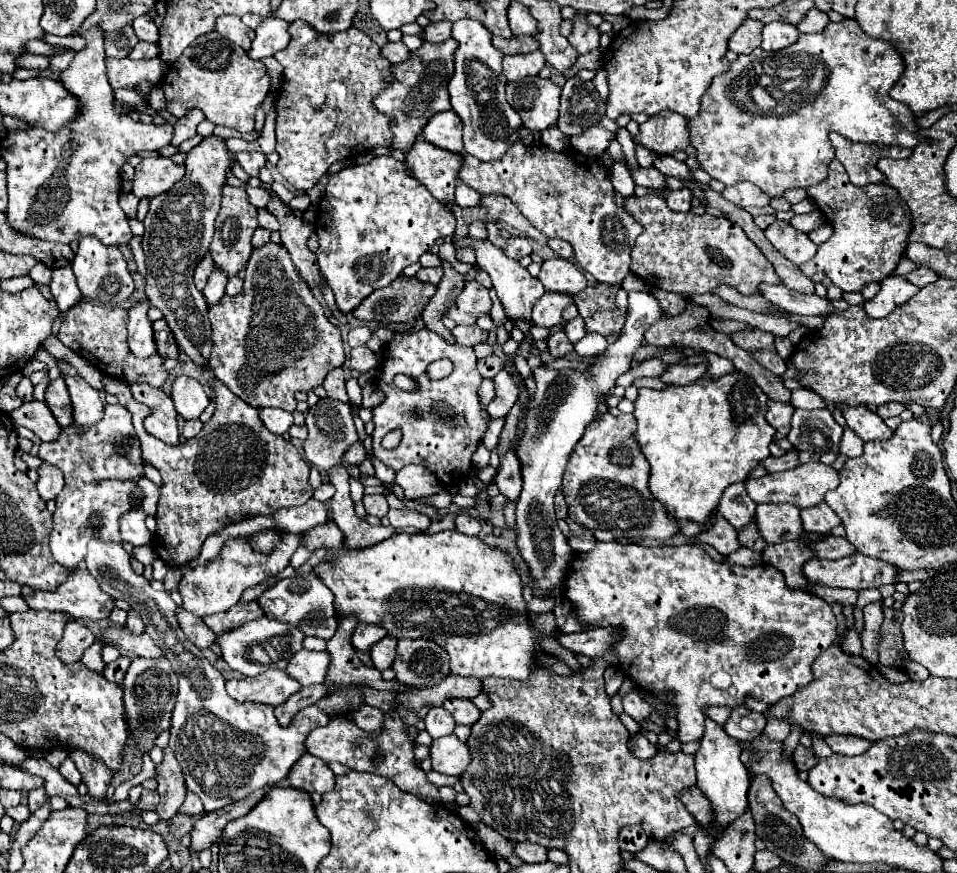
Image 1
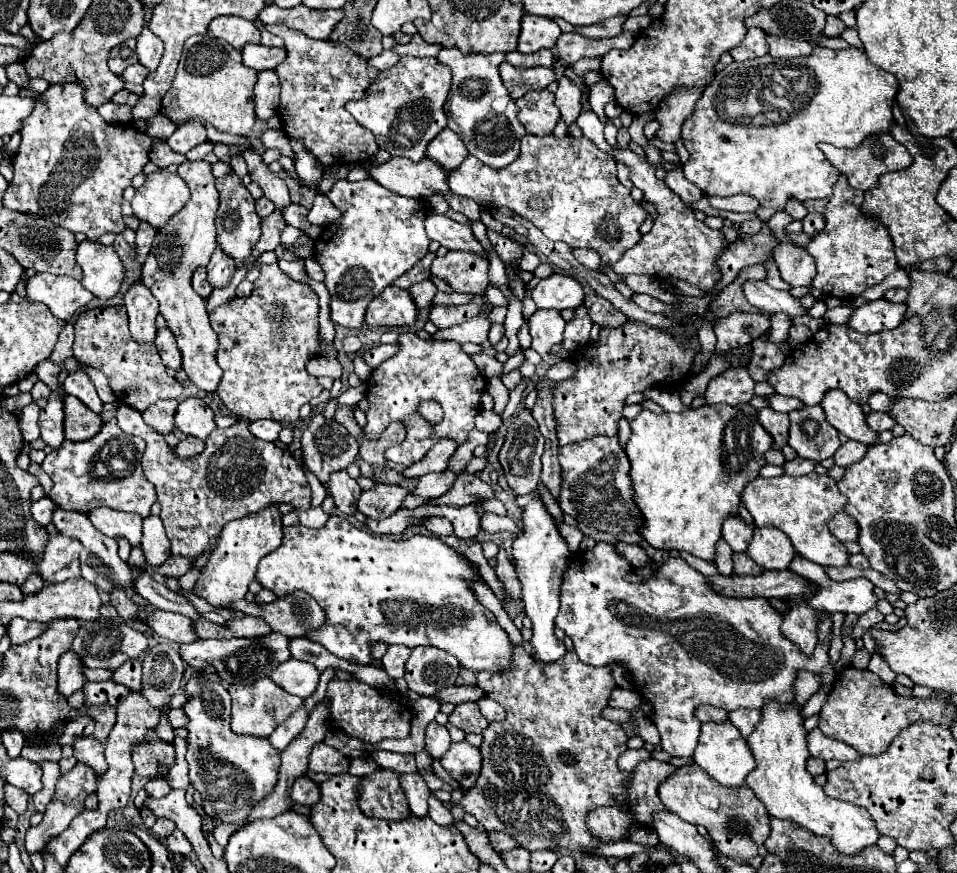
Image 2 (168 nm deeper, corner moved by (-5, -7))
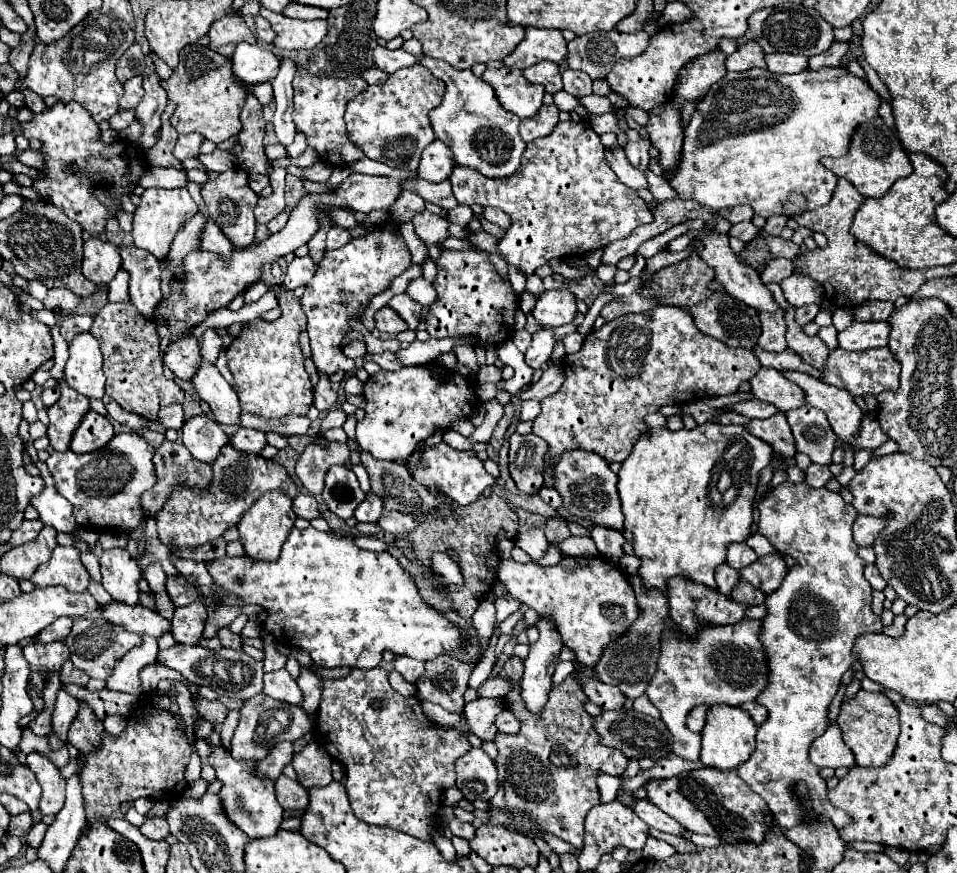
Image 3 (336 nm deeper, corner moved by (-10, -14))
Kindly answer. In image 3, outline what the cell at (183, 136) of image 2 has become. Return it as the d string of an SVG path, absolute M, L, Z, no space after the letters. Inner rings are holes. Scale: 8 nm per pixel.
M193 133L193 135L181 135L181 137L177 139L177 143L175 143L173 155L175 155L179 161L183 161L183 159L187 159L187 157L197 157L201 143L203 143L201 135L195 135L195 133Z

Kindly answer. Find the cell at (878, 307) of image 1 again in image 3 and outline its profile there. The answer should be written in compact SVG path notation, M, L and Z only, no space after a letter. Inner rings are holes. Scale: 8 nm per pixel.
M851 323L845 331L837 333L837 347L845 351L865 351L885 347L889 343L889 323Z

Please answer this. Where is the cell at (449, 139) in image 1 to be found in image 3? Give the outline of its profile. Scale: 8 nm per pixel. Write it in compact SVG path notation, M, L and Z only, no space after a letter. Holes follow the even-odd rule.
M433 141L429 147L425 147L419 167L417 167L417 177L439 183L445 181L453 171L453 159L449 159L449 147L445 147L441 141Z

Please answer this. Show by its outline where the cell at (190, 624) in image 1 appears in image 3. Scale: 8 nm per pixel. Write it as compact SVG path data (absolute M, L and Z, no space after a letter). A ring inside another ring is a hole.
M111 601L109 605L99 607L101 617L109 623L115 623L123 627L125 631L137 633L137 635L153 635L161 637L165 631L171 631L171 623L165 623L161 615L157 615L153 609L143 605L125 605L121 601Z

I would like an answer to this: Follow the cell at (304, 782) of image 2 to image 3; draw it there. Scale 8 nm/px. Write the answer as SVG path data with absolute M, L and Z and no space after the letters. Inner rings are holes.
M285 775L277 777L277 781L275 781L275 797L283 809L291 809L291 811L297 811L297 809L303 811L309 805L307 791L297 781L293 781Z

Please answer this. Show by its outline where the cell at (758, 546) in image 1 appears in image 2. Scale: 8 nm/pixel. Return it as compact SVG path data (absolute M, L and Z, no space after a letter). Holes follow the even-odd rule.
M736 552L732 560L734 560L734 574L738 576L752 576L764 572L764 568L760 568L760 564L756 564L754 560L750 560L746 552Z

